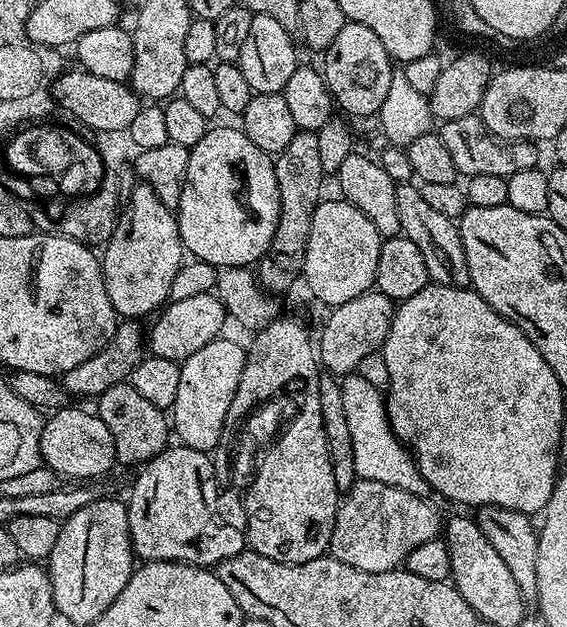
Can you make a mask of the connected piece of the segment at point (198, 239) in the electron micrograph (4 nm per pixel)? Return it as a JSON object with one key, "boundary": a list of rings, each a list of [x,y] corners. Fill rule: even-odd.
{"boundary":[[[233,127],[206,130],[203,141],[191,148],[183,197],[175,208],[186,252],[210,263],[213,269],[256,264],[267,253],[267,245],[271,245],[271,237],[275,237],[275,225],[279,225],[279,189],[275,181],[274,160],[261,151],[259,145],[251,145],[244,131]]]}

